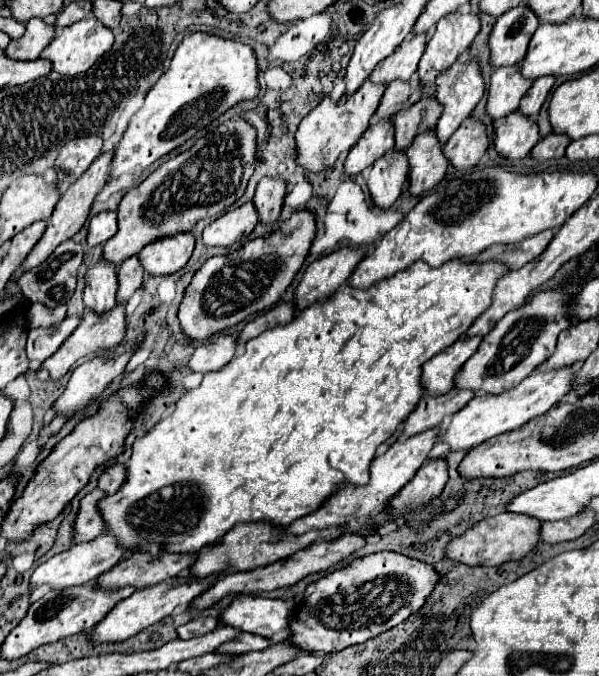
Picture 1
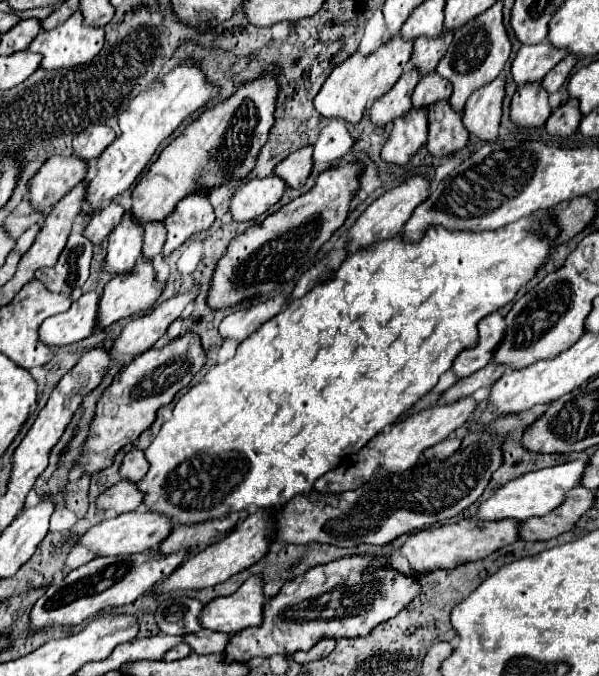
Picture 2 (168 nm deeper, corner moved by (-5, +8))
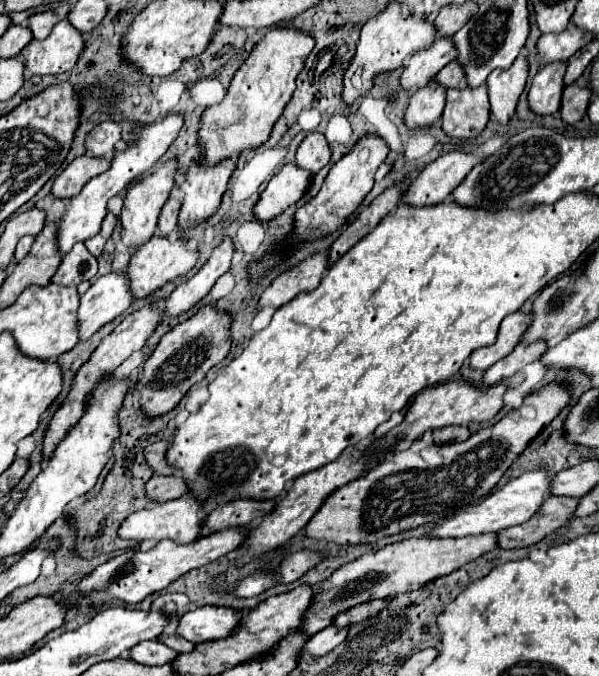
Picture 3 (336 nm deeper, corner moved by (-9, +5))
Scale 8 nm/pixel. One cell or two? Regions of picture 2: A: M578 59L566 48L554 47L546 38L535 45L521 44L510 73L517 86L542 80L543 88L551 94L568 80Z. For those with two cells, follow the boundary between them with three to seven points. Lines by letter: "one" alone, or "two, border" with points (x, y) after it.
A: two, border (568, 54), (554, 67), (542, 80)

